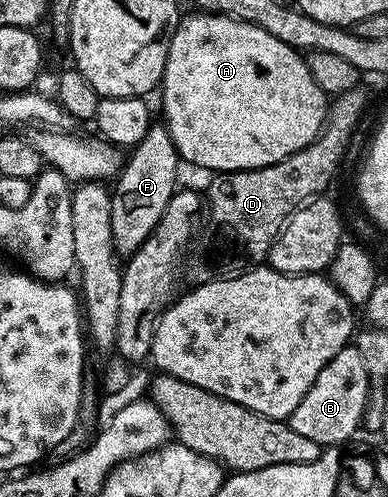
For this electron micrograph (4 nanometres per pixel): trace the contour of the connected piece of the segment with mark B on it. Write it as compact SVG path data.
M345 347L318 371L318 379L302 395L302 403L294 407L290 418L290 424L298 435L305 439L314 439L321 447L340 447L348 441L356 432L361 432L364 414L368 411L368 399L370 396L370 378L368 368L362 359L362 355L355 347Z

